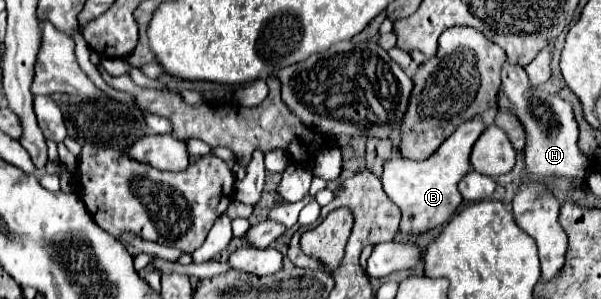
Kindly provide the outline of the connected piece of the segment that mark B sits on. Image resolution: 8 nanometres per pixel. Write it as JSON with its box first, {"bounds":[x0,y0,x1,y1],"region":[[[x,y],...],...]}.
{"bounds":[383,117,485,235],"region":[[[473,117],[461,123],[455,133],[443,141],[443,145],[425,161],[411,161],[403,157],[393,157],[385,163],[383,171],[383,189],[387,197],[401,209],[401,231],[407,235],[417,235],[437,225],[443,225],[451,213],[463,201],[461,193],[457,193],[459,181],[471,171],[469,155],[473,143],[485,131],[485,123],[481,117]]]}

